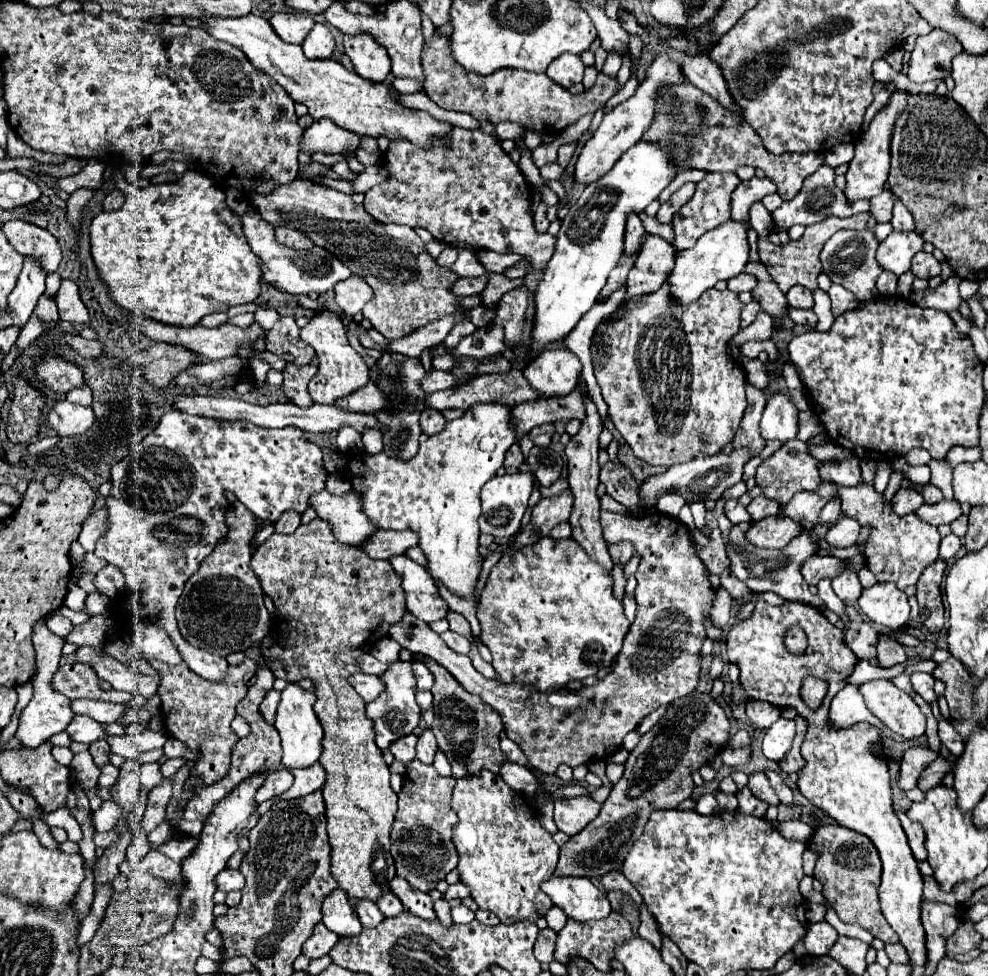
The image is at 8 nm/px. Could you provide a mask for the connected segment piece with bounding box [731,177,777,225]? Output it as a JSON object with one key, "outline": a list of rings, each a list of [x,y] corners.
{"outline":[[[753,177],[753,179],[741,181],[739,187],[731,195],[731,219],[749,225],[749,209],[751,209],[751,205],[761,201],[765,195],[775,193],[775,191],[777,191],[775,183],[769,181],[767,177],[763,177],[763,179]]]}

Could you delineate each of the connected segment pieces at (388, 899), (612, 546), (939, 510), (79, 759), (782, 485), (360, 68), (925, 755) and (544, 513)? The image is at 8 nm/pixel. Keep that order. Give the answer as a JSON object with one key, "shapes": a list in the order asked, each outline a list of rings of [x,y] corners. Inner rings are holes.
{"shapes":[[[[385,891],[379,899],[377,899],[377,907],[381,909],[381,913],[385,917],[393,917],[393,915],[399,915],[403,911],[403,905],[401,901],[391,893],[391,891]]],[[[609,543],[607,549],[609,549],[611,559],[619,565],[625,565],[631,559],[631,555],[635,553],[635,549],[629,543]]],[[[943,499],[943,501],[935,503],[935,505],[923,503],[915,513],[919,515],[919,519],[939,527],[943,523],[953,523],[961,515],[961,507],[959,507],[959,503],[955,499],[951,499],[951,501]]],[[[89,751],[75,753],[69,767],[71,767],[71,779],[75,785],[81,785],[83,789],[95,789],[97,787],[97,777],[101,771],[93,763],[93,757]],[[87,777],[91,777],[91,779],[87,779]]],[[[799,439],[787,441],[779,451],[775,451],[769,459],[765,459],[757,469],[757,485],[763,489],[763,495],[777,499],[779,503],[791,501],[791,497],[803,489],[817,489],[821,485],[817,459],[807,453],[807,443]]],[[[345,35],[343,45],[359,77],[369,81],[385,81],[389,77],[391,59],[387,51],[371,35]]],[[[909,747],[903,753],[903,761],[901,761],[901,771],[899,771],[899,789],[907,791],[917,787],[917,779],[921,775],[921,771],[933,763],[939,757],[939,753],[935,753],[929,747]]],[[[563,491],[559,495],[553,495],[553,497],[547,497],[547,499],[541,499],[535,507],[533,507],[533,515],[531,515],[531,521],[539,527],[541,535],[549,535],[551,529],[563,521],[569,519],[571,515],[571,509],[573,509],[573,495],[571,491]]]]}

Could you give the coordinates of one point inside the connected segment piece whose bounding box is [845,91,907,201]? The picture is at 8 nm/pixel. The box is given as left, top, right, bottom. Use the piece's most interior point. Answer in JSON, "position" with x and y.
{"position":[867,175]}

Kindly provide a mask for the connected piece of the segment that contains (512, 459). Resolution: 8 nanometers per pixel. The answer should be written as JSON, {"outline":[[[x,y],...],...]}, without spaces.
{"outline":[[[517,443],[511,445],[511,449],[507,451],[507,457],[505,457],[505,467],[515,467],[515,469],[519,469],[523,461],[525,461],[525,459],[523,459],[523,453],[521,453],[519,445],[517,445]]]}

